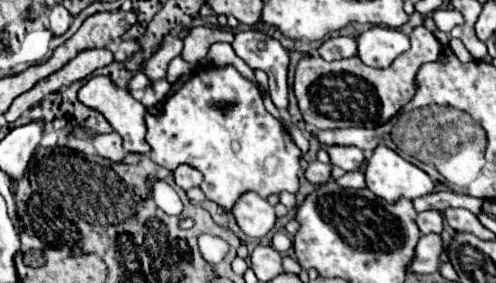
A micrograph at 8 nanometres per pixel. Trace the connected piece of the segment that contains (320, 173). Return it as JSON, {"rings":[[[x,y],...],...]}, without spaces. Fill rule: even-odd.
{"rings":[[[313,160],[313,162],[309,162],[309,166],[305,168],[303,174],[311,184],[323,184],[331,178],[331,164],[321,164],[321,162]]]}

